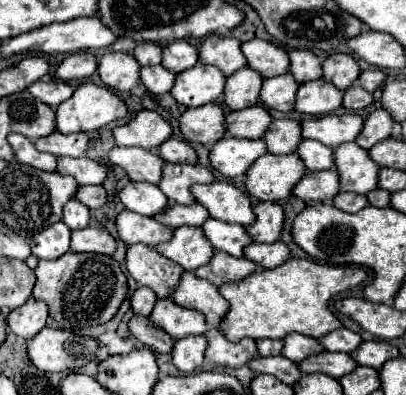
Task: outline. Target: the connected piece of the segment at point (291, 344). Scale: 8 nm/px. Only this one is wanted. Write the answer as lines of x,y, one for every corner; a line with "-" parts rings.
287,334
283,338
283,356
293,360
293,362
301,362
303,358
307,356
313,356
313,354
319,354
323,352
323,346
315,340
315,338
309,338
309,336
303,336
303,334

